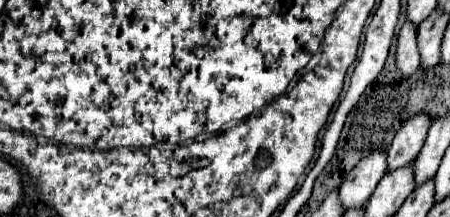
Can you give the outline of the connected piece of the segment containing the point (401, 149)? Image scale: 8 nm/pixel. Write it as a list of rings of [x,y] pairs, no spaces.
[[[411,117],[395,135],[391,147],[387,149],[387,173],[409,165],[421,151],[429,129],[429,117]]]

